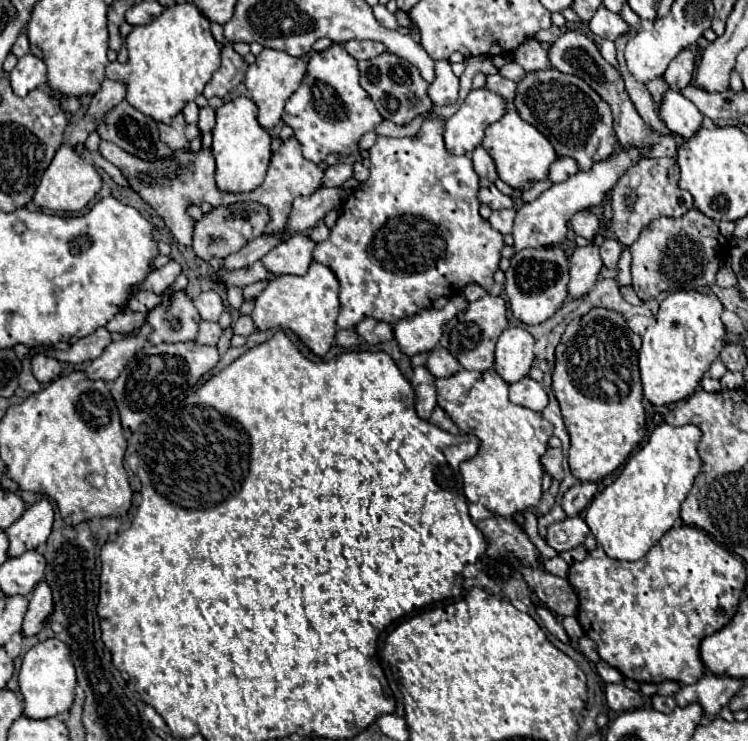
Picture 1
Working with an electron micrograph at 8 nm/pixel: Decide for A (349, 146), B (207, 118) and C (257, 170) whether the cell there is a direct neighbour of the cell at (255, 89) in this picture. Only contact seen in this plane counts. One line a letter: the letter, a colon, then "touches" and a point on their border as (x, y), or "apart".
A: touches (294, 91)
B: apart
C: touches (257, 113)

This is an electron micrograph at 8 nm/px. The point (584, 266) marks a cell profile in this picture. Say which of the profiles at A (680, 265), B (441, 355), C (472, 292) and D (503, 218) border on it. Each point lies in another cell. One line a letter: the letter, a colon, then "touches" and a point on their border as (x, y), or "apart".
A: apart
B: apart
C: apart
D: apart

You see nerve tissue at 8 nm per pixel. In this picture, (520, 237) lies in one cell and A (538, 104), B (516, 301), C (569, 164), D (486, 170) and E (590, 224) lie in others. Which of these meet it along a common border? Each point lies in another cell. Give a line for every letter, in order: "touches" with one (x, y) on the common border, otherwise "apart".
A: touches (591, 167)
B: touches (540, 247)
C: touches (567, 178)
D: apart
E: touches (578, 211)

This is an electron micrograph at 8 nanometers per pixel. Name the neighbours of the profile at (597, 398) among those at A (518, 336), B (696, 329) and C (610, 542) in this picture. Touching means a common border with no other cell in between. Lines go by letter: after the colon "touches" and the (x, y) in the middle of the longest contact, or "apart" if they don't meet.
A: apart
B: touches (638, 370)
C: touches (643, 442)

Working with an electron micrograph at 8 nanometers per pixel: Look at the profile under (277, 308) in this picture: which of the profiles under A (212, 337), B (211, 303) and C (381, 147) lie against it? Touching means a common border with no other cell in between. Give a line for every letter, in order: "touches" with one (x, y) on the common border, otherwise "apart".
A: apart
B: apart
C: touches (337, 283)

